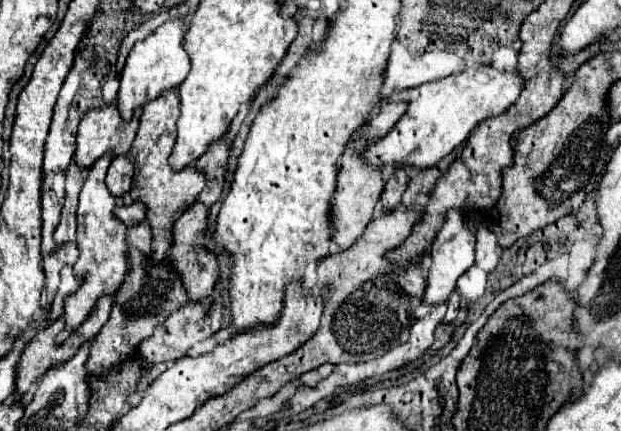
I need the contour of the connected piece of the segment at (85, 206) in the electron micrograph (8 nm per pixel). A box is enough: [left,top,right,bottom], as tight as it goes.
[58,155,130,343]

